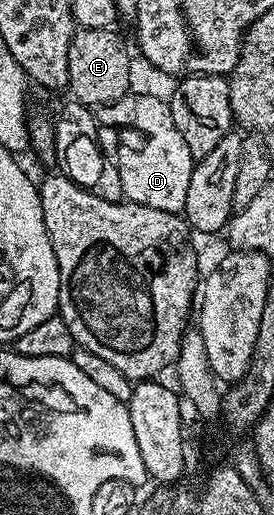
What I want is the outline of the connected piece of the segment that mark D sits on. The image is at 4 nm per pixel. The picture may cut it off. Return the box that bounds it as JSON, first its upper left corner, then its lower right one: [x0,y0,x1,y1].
[96,92,196,213]

